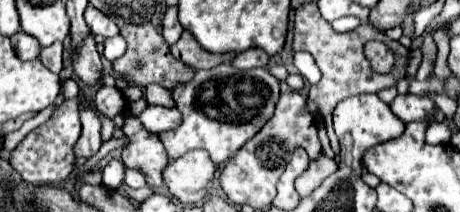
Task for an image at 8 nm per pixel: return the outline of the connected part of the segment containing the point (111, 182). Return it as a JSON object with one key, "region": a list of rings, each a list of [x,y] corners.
{"region":[[[111,160],[102,172],[102,184],[111,190],[116,190],[124,179],[125,166],[122,161]]]}

